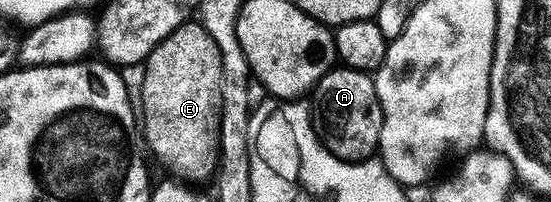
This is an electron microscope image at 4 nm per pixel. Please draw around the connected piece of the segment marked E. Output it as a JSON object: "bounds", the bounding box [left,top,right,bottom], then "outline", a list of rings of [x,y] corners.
{"bounds":[141,20,223,184],"outline":[[[198,20],[182,22],[153,48],[142,72],[141,134],[146,149],[155,153],[176,179],[199,184],[195,182],[211,178],[220,164],[219,120],[223,106],[222,56],[213,37]]]}

